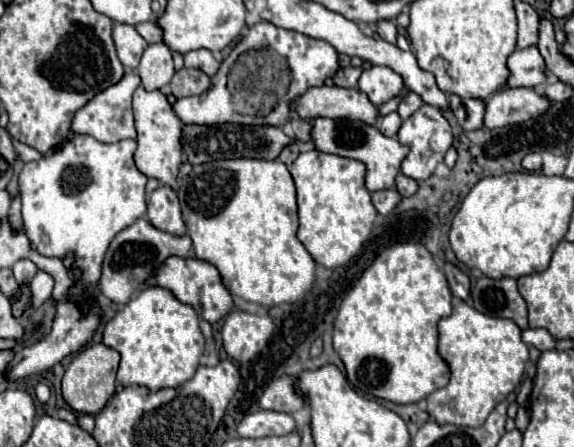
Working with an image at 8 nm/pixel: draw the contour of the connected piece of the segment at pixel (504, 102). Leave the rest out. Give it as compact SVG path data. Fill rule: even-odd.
M506 88L498 90L486 102L484 124L488 128L522 124L528 118L536 118L536 114L544 114L548 110L550 100L534 88Z

